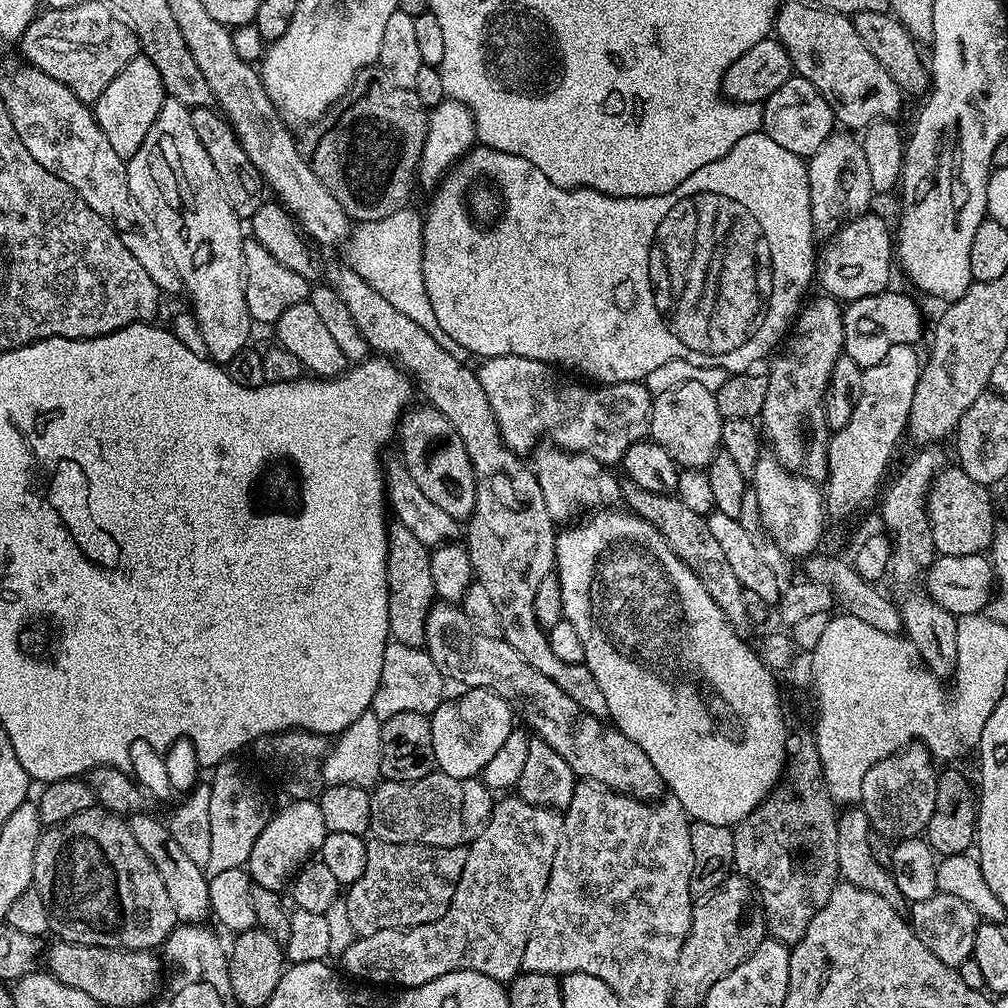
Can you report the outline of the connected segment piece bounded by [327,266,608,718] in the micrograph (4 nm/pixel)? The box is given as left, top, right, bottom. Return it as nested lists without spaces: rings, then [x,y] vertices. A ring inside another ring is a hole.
[[[347,266],[341,268],[332,268],[328,272],[327,283],[330,285],[337,298],[344,303],[350,318],[354,318],[354,326],[362,334],[364,341],[368,343],[369,349],[381,357],[387,358],[393,364],[404,369],[405,373],[414,381],[415,387],[424,391],[424,396],[431,407],[436,408],[444,417],[458,430],[462,442],[466,446],[466,454],[470,456],[474,478],[476,479],[476,501],[474,510],[466,521],[468,527],[468,540],[466,547],[468,557],[472,563],[472,570],[475,579],[482,586],[486,586],[490,594],[494,607],[498,610],[498,622],[502,622],[502,639],[534,670],[546,674],[558,690],[574,698],[578,706],[585,714],[590,716],[607,717],[608,707],[606,706],[606,694],[594,682],[594,674],[583,662],[571,664],[568,660],[563,660],[558,653],[552,649],[552,644],[548,641],[549,633],[539,624],[535,616],[535,595],[538,594],[538,588],[542,585],[544,579],[553,575],[556,566],[556,537],[558,535],[557,525],[554,523],[550,510],[546,510],[546,498],[542,498],[542,486],[538,486],[536,473],[527,463],[524,464],[517,453],[511,452],[504,444],[502,434],[498,430],[498,422],[494,418],[494,412],[490,410],[490,402],[480,385],[480,377],[475,371],[472,372],[456,356],[448,353],[449,349],[440,344],[418,322],[410,322],[406,314],[399,310],[394,310],[382,294],[378,294],[372,287]]]

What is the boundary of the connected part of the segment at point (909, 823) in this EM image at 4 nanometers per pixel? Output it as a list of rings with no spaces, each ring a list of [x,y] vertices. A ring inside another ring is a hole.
[[[913,742],[866,770],[866,778],[862,778],[859,807],[863,808],[873,833],[881,832],[892,842],[899,842],[919,837],[927,829],[934,814],[938,775],[935,766],[932,753],[923,743]]]

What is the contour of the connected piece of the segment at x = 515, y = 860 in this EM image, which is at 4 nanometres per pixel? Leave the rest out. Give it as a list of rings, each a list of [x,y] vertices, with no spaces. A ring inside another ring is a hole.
[[[516,794],[505,796],[508,796],[505,800],[497,799],[493,803],[486,820],[488,825],[477,834],[473,844],[467,845],[466,866],[462,870],[462,878],[458,878],[458,886],[446,914],[422,926],[383,928],[378,930],[378,934],[356,936],[352,944],[338,956],[339,967],[353,981],[364,982],[360,980],[368,979],[376,984],[397,984],[397,989],[403,990],[434,982],[434,978],[442,978],[442,974],[451,972],[481,972],[495,980],[510,982],[521,971],[526,938],[554,866],[554,854],[562,838],[564,818],[555,808],[528,804]],[[524,828],[541,828],[544,833],[540,836],[540,844],[531,840]]]

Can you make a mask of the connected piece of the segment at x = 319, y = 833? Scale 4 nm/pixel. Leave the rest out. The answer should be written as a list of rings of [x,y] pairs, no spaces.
[[[315,799],[292,800],[271,817],[268,824],[258,834],[250,852],[246,871],[258,886],[266,890],[280,892],[289,887],[298,869],[311,861],[319,853],[322,842],[328,838],[328,827],[322,822],[322,810]]]

